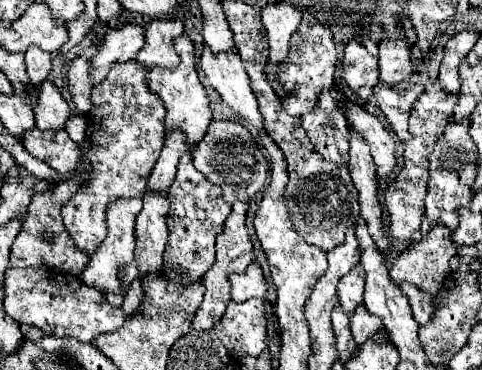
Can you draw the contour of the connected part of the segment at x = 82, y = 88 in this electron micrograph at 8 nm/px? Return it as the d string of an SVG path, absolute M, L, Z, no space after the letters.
M90 46L86 50L86 56L78 56L70 70L68 70L68 86L70 86L70 92L72 92L72 98L76 102L76 110L82 112L82 114L88 114L88 110L92 108L92 102L90 102L90 90L92 90L92 84L88 80L88 60L90 56L96 52L96 46Z

